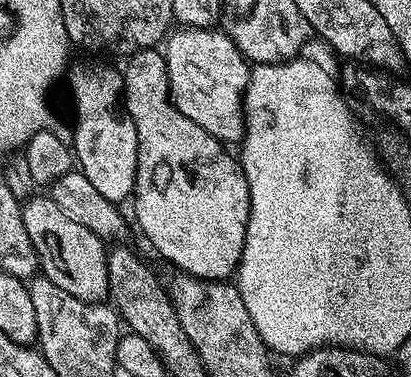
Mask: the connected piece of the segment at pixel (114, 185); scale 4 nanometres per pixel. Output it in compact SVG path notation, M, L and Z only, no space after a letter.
M87 55L83 58L74 60L67 70L75 109L75 131L71 136L73 155L97 193L119 205L122 199L130 200L135 190L137 129L122 105L122 70L103 57Z

